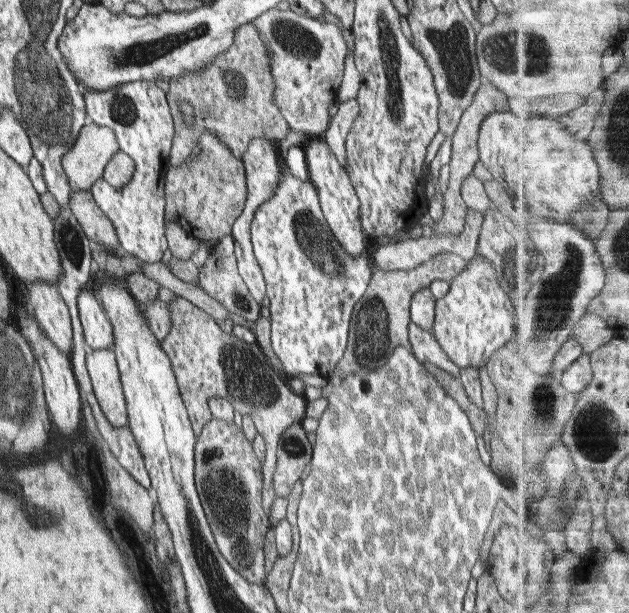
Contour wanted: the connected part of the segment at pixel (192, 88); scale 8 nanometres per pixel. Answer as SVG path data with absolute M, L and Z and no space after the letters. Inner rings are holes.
M248 23L239 26L234 31L234 40L231 42L230 48L223 50L222 54L218 54L216 58L211 58L210 62L206 63L206 68L202 73L184 73L179 77L171 78L170 89L165 94L175 128L171 150L169 151L168 162L170 167L178 166L186 157L189 157L203 133L206 132L213 132L236 158L243 156L250 141L254 138L264 137L271 141L286 138L290 127L274 100L274 78L270 72L269 58L270 55L262 42L258 29L252 23ZM181 102L185 102L186 106L192 108L193 125L185 121Z

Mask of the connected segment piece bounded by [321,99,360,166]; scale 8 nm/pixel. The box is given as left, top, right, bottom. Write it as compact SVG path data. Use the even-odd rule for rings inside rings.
M356 99L338 104L338 111L331 117L328 128L321 135L342 166L349 164L346 156L346 137L359 112L359 102Z

